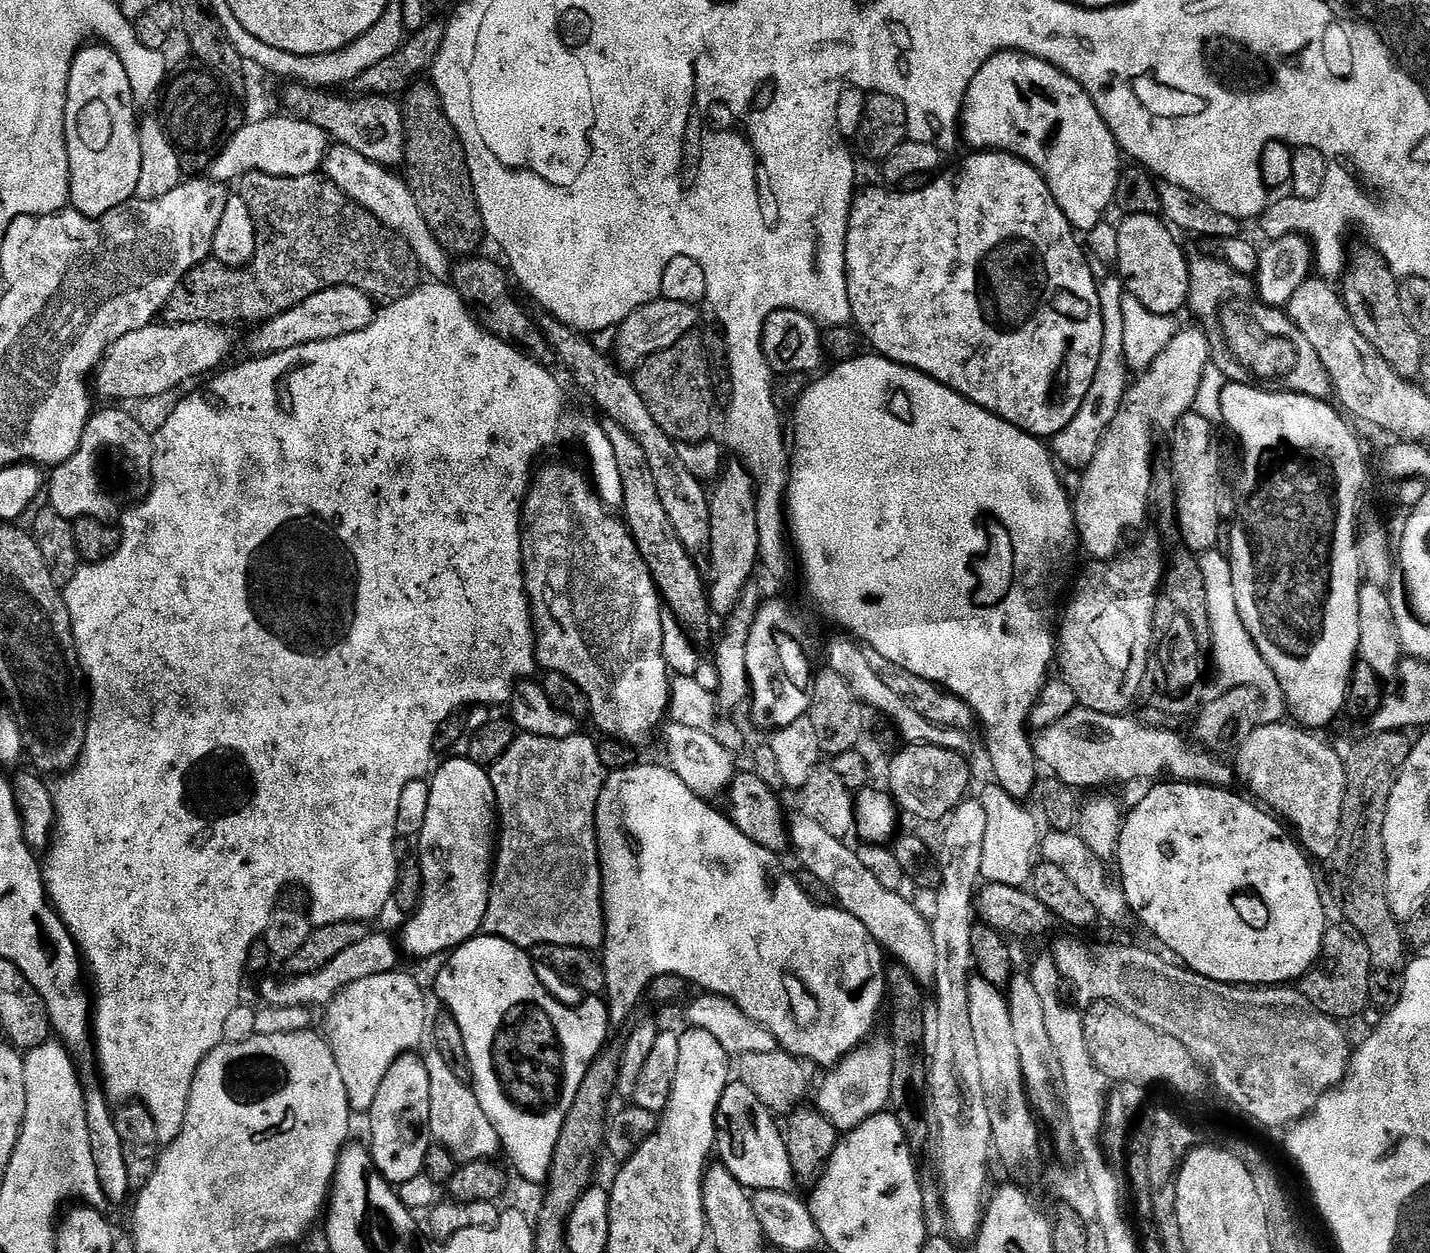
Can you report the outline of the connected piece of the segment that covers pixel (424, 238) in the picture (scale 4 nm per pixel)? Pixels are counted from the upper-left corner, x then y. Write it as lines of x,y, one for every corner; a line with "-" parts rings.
333,145
325,157
322,165
325,177
347,194
356,204
360,204
368,212
374,214
390,229
394,229
411,246
412,253
421,269
436,280
446,280
452,274
452,261
450,262
447,249
437,242
429,223
426,222
421,208
417,204
415,192
411,185
398,176
393,169
382,167
378,163
370,162
356,150
350,150
344,145

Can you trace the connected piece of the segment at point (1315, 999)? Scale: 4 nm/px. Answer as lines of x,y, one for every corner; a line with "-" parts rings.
1333,923
1324,933
1320,958
1298,981
1298,990
1319,1012
1337,1022
1355,1020
1368,1004
1368,991
1372,988
1372,959
1367,942
1353,924

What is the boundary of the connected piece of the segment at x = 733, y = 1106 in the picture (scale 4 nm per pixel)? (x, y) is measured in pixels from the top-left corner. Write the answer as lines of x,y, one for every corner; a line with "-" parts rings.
742,1082
729,1083
716,1111
716,1146
719,1159
737,1182
748,1190
787,1192
794,1184
790,1154
777,1117

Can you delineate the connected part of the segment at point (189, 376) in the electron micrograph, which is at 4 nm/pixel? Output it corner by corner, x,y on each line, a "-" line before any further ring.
153,322
148,324
142,330
134,330
130,334
126,334
118,340
116,345
109,349
107,356
104,357
102,361
102,367
99,369
98,377
100,376
100,388
108,396
113,396
113,401
124,402
120,400
152,400
155,396
164,396
167,392
172,392
175,390
179,384
184,384
187,380
192,380
195,376
204,376
207,372
212,372
228,355
232,352
232,336
227,327
218,324
170,324
167,322

